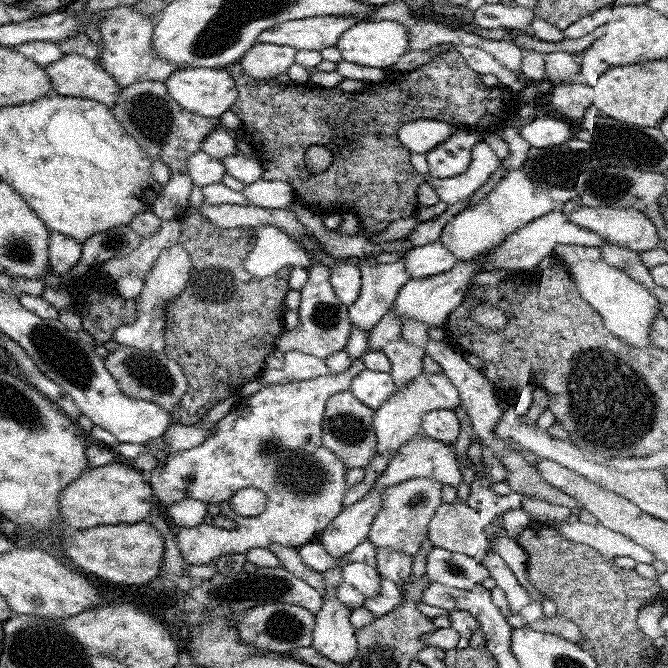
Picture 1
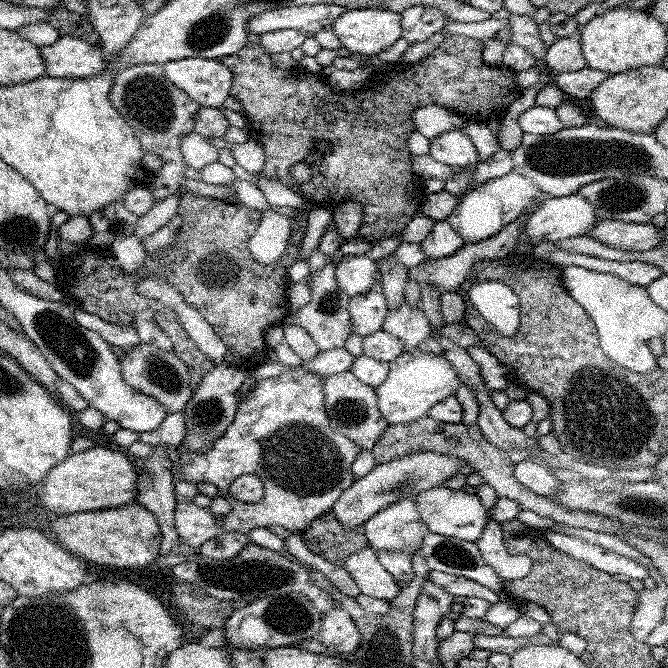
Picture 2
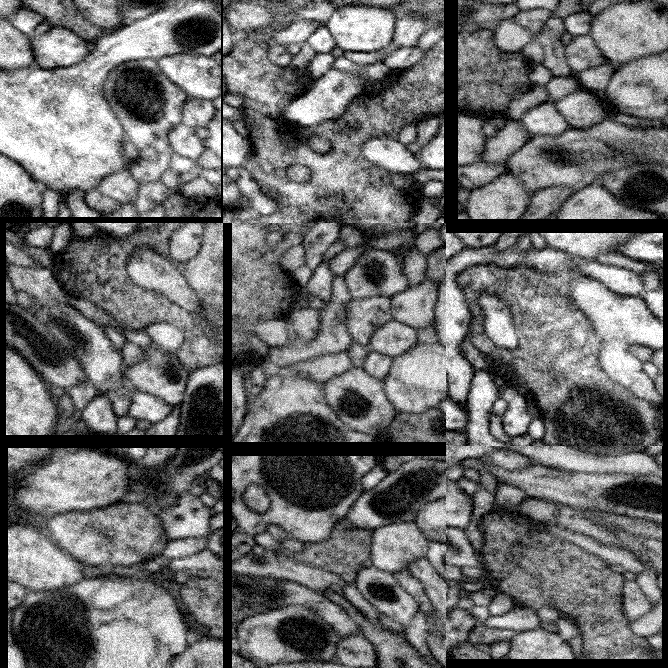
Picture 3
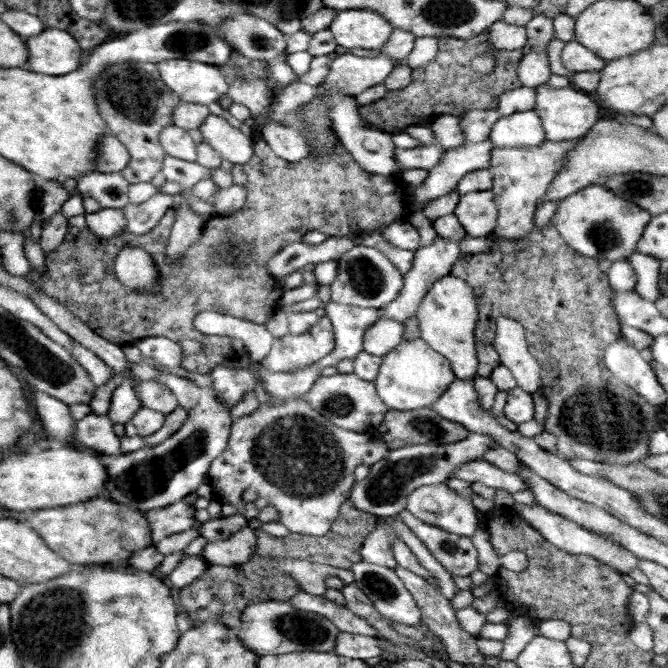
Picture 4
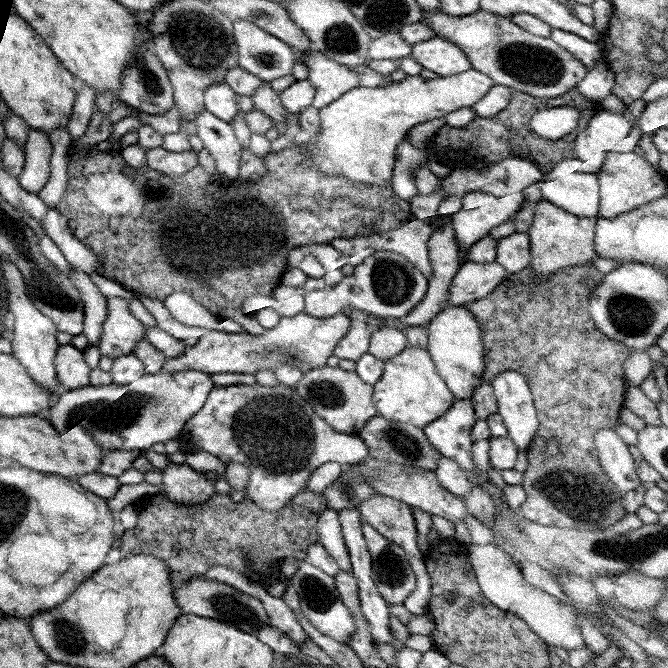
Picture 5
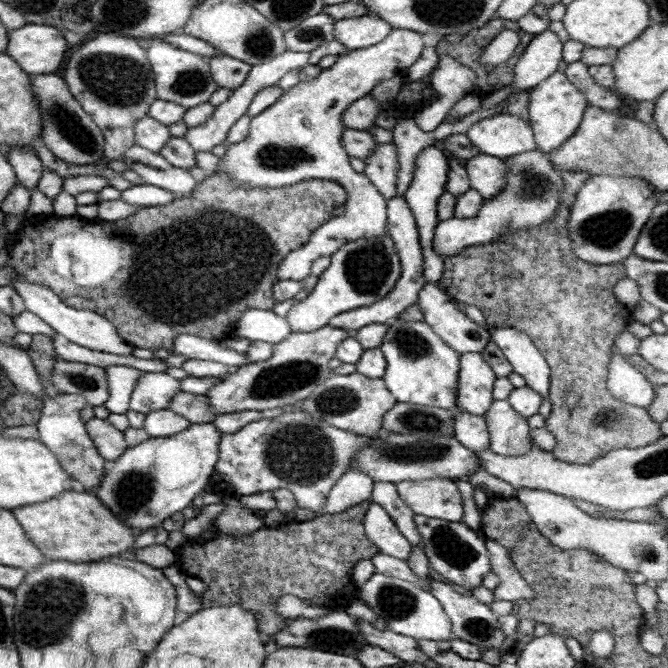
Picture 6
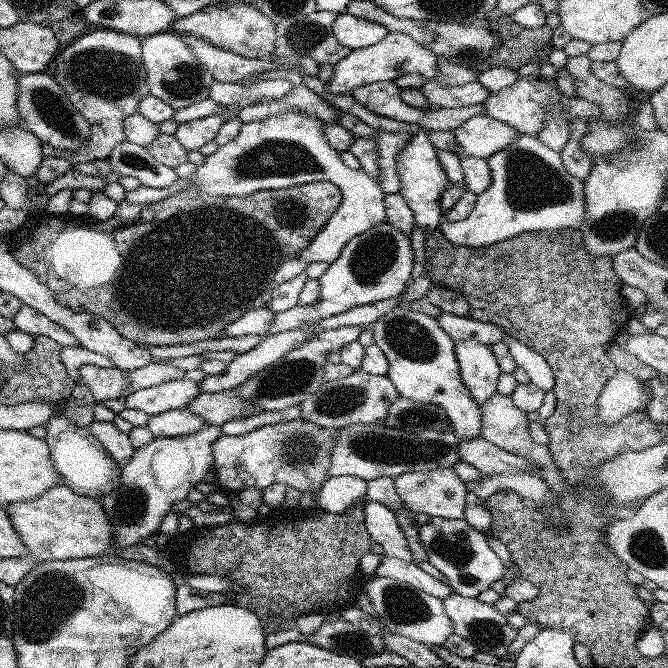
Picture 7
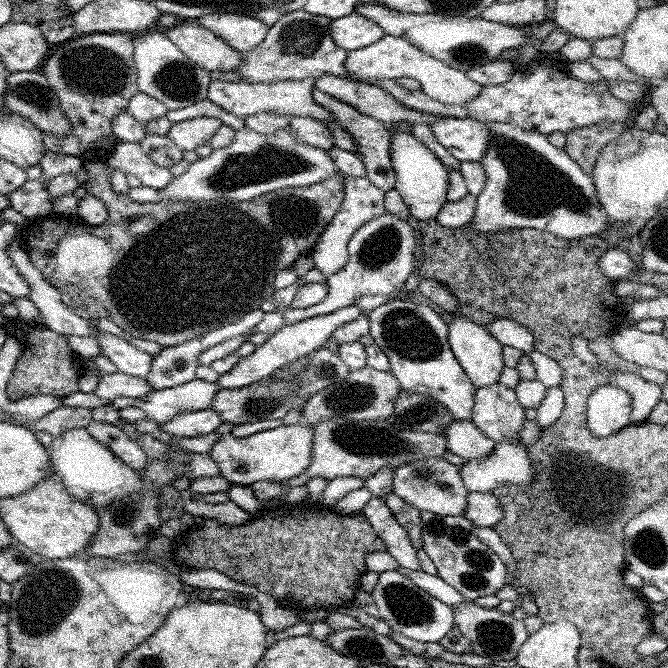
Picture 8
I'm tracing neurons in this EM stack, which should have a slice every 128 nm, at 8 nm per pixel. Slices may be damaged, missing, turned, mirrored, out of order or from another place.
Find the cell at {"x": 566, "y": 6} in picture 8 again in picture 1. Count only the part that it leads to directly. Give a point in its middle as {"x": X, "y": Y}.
{"x": 622, "y": 36}

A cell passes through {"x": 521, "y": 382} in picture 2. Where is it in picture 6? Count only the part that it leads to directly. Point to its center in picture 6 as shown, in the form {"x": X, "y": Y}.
{"x": 528, "y": 280}

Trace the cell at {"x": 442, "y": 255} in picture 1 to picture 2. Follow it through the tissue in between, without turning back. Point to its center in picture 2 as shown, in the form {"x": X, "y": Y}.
{"x": 441, "y": 242}

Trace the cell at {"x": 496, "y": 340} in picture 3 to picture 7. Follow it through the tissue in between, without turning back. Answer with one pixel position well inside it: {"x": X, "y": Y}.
{"x": 540, "y": 374}

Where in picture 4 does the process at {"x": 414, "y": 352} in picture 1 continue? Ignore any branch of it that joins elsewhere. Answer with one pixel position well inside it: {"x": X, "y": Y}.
{"x": 429, "y": 263}

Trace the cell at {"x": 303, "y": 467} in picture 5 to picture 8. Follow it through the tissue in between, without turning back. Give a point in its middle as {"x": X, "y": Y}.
{"x": 275, "y": 455}

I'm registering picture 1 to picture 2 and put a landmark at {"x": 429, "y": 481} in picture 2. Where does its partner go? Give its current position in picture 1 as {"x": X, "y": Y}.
{"x": 426, "y": 495}

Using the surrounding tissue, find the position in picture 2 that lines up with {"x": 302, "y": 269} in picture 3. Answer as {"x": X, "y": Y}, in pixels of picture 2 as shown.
{"x": 293, "y": 273}

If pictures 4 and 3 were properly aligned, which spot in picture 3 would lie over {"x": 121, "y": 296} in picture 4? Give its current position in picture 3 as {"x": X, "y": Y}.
{"x": 127, "y": 285}

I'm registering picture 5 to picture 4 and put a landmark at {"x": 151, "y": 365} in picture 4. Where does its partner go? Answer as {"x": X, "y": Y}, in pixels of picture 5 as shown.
{"x": 140, "y": 314}

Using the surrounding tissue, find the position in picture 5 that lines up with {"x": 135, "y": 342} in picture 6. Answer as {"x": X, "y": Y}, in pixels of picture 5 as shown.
{"x": 132, "y": 287}

